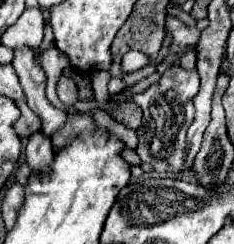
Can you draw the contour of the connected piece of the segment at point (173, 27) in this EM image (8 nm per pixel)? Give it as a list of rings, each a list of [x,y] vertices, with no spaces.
[[[166,16],[166,30],[172,34],[170,54],[182,54],[186,46],[196,46],[200,40],[198,28],[188,28],[178,18],[172,18],[172,16]]]

